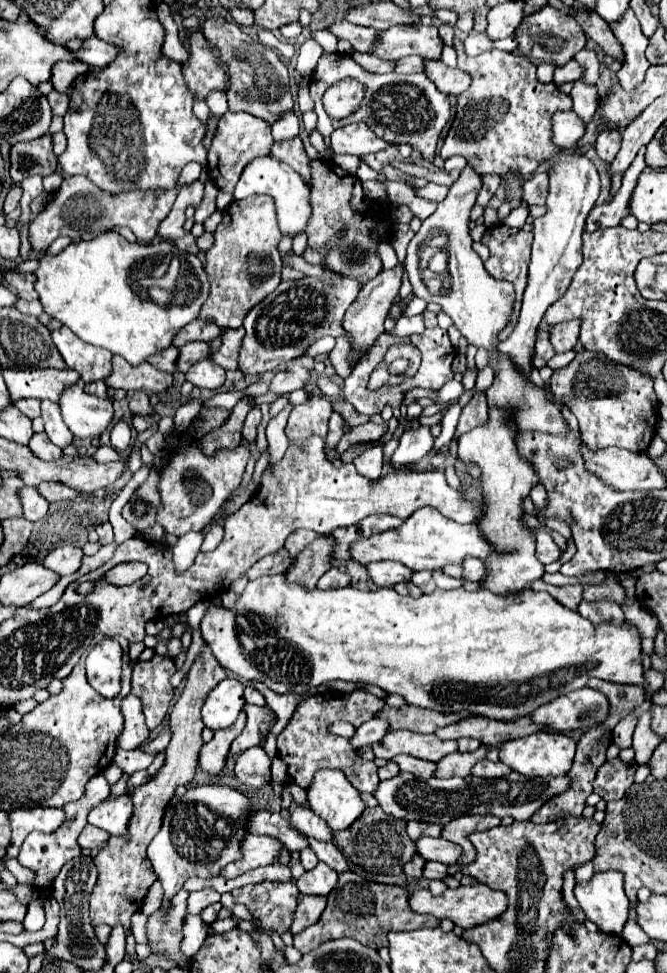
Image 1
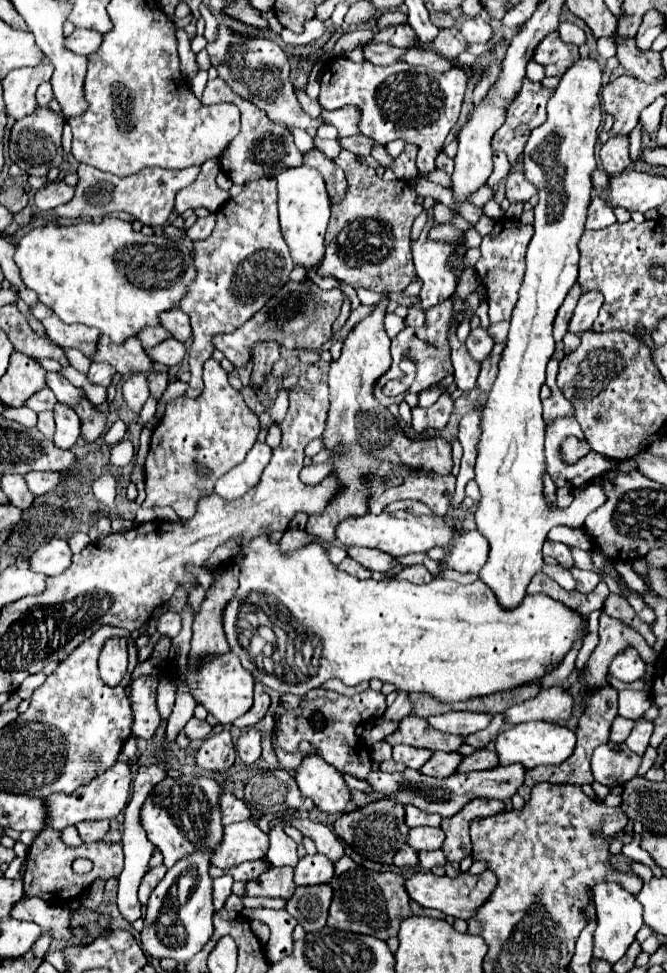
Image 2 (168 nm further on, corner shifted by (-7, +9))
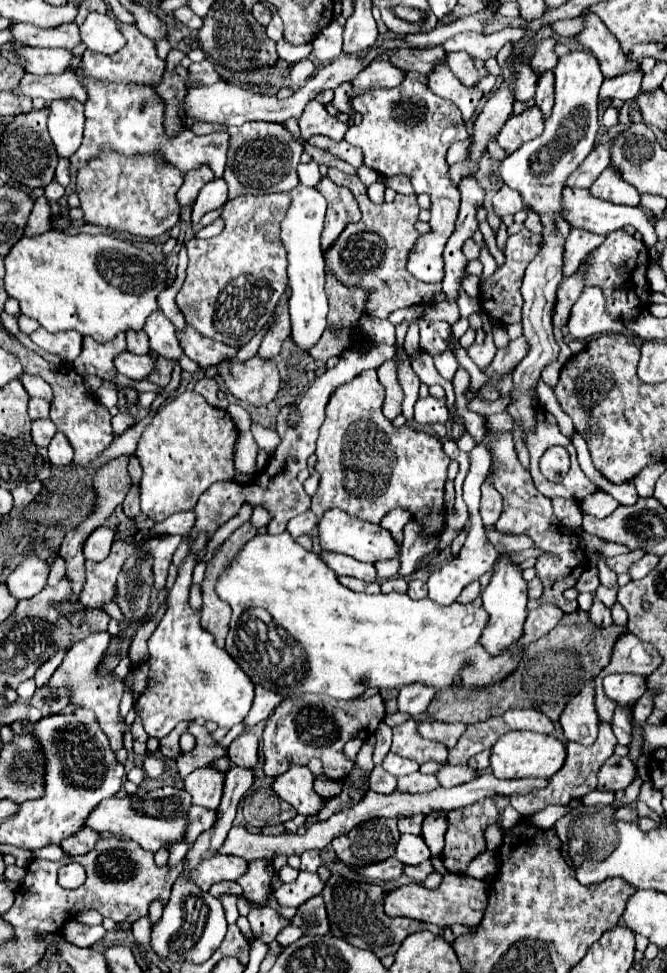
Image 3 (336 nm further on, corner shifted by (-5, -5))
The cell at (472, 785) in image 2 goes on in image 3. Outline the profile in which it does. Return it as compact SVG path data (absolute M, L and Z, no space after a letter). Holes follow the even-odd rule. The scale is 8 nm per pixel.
M432 812L424 818L422 824L422 838L426 840L434 858L440 858L444 846L444 832L448 828L448 820L444 812Z

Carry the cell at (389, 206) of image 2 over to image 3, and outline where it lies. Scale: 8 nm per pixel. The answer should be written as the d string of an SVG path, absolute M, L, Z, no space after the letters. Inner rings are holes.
M328 168L328 176L340 184L348 186L362 210L362 220L348 224L348 228L338 236L338 240L324 252L326 270L336 276L344 286L356 286L368 292L366 312L378 318L386 318L398 308L408 308L416 304L434 304L444 300L440 284L422 284L412 274L406 272L406 256L418 238L414 224L418 222L418 204L416 194L402 196L396 194L390 204L374 204L366 196L366 186L358 176L344 174L338 168Z

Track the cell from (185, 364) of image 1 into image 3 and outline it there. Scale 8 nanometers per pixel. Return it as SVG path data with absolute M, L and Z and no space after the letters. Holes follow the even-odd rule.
M124 352L114 360L118 372L130 380L144 380L148 374L156 372L156 362L158 362L158 356L154 354L136 356L130 352Z

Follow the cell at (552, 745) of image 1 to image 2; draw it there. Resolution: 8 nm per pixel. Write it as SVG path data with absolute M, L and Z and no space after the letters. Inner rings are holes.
M524 722L502 730L496 738L496 754L502 766L522 764L524 768L534 768L540 764L560 764L570 758L576 746L576 736L566 726L550 724L550 722Z

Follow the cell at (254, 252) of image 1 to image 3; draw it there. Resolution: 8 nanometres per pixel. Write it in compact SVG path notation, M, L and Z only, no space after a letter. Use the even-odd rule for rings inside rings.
M242 194L234 200L228 200L222 212L224 230L208 240L192 238L188 246L188 276L182 290L176 296L186 322L202 336L208 336L222 344L244 346L274 314L280 296L288 286L286 278L286 248L280 240L280 222L290 204L288 194Z

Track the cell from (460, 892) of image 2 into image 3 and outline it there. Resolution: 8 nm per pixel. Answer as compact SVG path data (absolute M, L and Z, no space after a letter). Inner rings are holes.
M446 874L440 888L428 890L418 882L410 882L390 892L384 898L384 910L388 916L406 916L420 922L430 922L440 928L448 928L452 924L462 926L478 926L484 916L488 904L488 884L484 880L476 880L464 874Z

